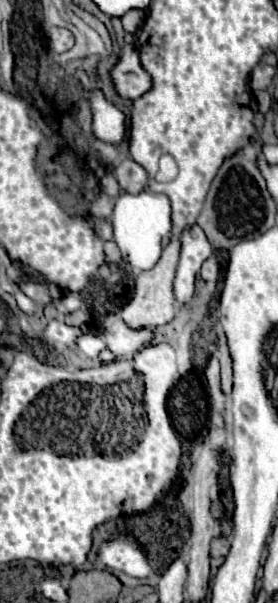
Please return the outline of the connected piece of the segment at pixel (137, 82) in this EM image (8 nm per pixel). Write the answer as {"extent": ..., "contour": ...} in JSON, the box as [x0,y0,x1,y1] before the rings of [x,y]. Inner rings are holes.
{"extent":[111,45,151,99],"contour":[[[125,45],[121,49],[119,61],[111,67],[113,87],[119,97],[123,99],[137,99],[147,89],[151,89],[151,77],[139,63],[139,53],[133,45]]]}

